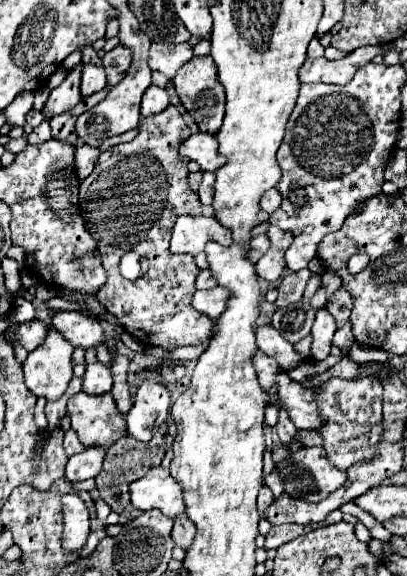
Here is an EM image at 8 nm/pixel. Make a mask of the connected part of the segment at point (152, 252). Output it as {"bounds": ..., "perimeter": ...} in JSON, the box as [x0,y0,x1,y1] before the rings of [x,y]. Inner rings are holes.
{"bounds":[78,105,212,351],"perimeter":[[[174,105],[166,107],[164,111],[156,115],[142,117],[138,125],[138,135],[130,143],[120,143],[114,149],[100,153],[94,171],[80,183],[80,189],[78,189],[78,199],[80,199],[78,207],[84,219],[86,231],[94,237],[98,245],[98,257],[108,275],[102,289],[108,297],[114,297],[114,299],[98,299],[98,301],[106,307],[108,313],[118,317],[122,327],[138,343],[146,347],[158,345],[166,351],[176,347],[186,347],[186,345],[202,345],[210,337],[210,329],[212,329],[212,319],[208,319],[208,315],[200,315],[198,311],[190,307],[192,291],[196,291],[194,281],[196,281],[196,275],[200,273],[194,257],[190,254],[170,255],[168,251],[168,241],[170,241],[170,233],[172,233],[176,217],[202,213],[202,203],[198,195],[190,191],[186,183],[188,159],[184,159],[178,153],[180,139],[188,137],[190,133],[192,133],[190,127],[186,125],[182,113]],[[128,251],[134,251],[148,259],[148,271],[134,281],[128,281],[120,277],[118,273],[120,257]]]}

